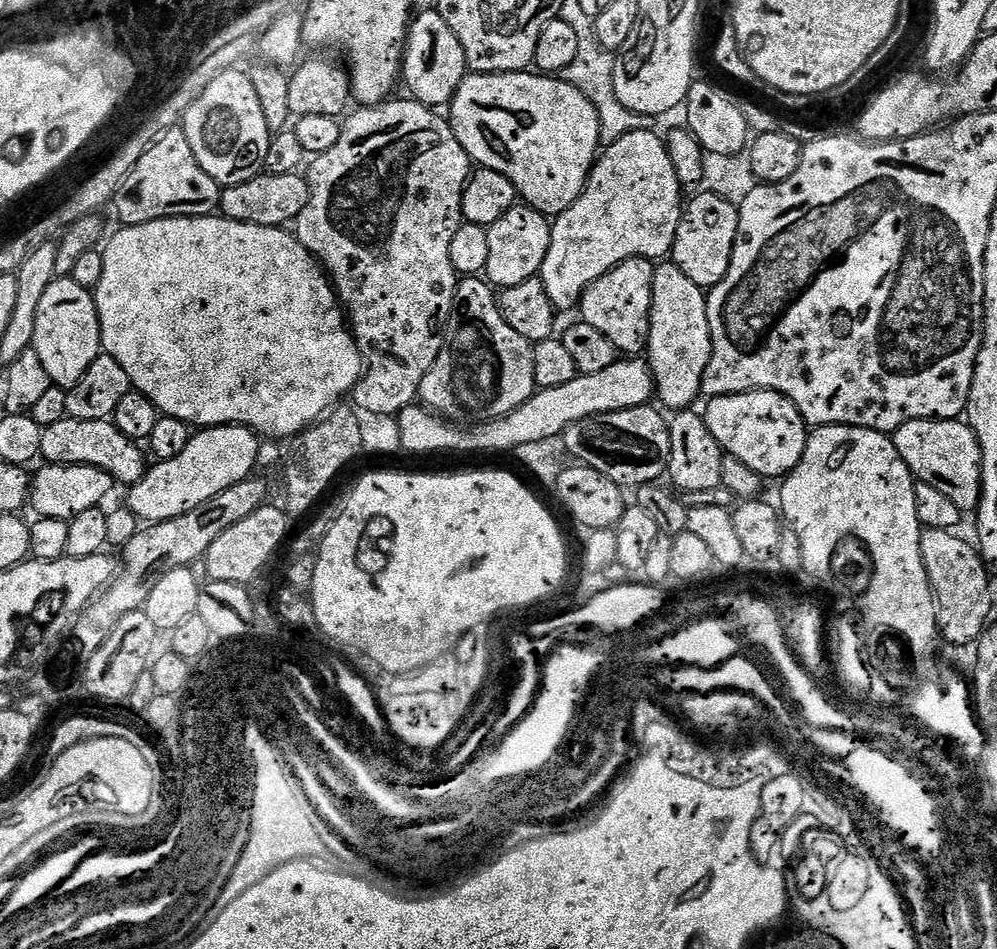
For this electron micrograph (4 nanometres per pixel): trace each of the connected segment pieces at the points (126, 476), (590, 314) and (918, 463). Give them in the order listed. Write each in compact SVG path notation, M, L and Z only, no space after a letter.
M66 418L44 429L40 456L49 464L94 466L98 470L110 473L117 485L131 486L137 484L146 471L143 451L145 452L145 449L137 441L126 438L126 434L122 434L122 430L118 430L118 426L111 420L82 422Z
M641 256L633 260L622 262L614 266L602 278L598 278L585 290L583 298L578 305L578 312L581 312L583 323L594 326L594 330L602 330L610 342L614 342L617 353L627 354L636 358L648 347L648 331L650 330L650 310L652 309L652 279L656 273L653 261L643 260Z
M963 419L911 420L894 434L898 454L913 477L926 486L934 486L962 514L975 513L980 506L980 444Z

